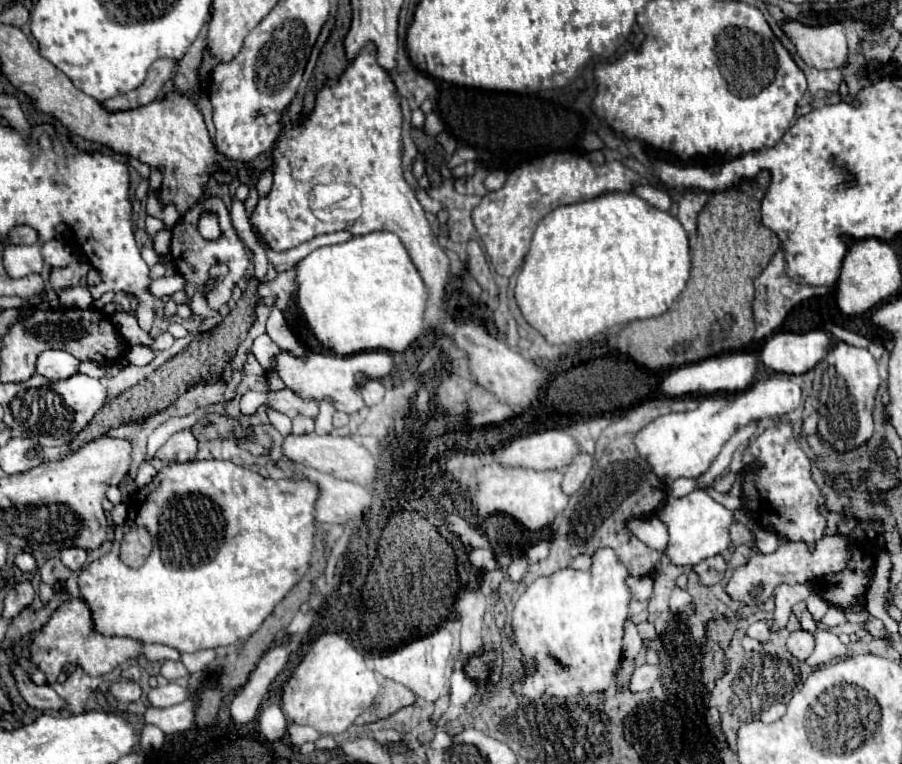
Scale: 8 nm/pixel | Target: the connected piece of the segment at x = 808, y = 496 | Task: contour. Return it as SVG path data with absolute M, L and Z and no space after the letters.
M781 421L769 427L763 435L753 439L743 451L743 509L759 523L759 527L777 533L785 541L803 541L813 551L815 543L823 539L827 519L819 511L825 505L825 495L813 481L811 469L817 463L809 459L799 439L793 433L791 421Z

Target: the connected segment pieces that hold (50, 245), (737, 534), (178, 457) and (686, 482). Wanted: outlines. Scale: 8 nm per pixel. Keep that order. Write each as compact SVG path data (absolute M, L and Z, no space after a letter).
M47 241L41 247L41 255L49 267L67 267L71 261L71 249L63 241Z
M734 522L730 527L730 536L733 543L743 543L743 545L749 545L753 547L753 533L751 530L739 522Z
M179 431L171 435L169 443L175 443L175 461L187 463L195 459L197 453L197 437L191 431Z
M677 479L673 481L673 485L669 487L669 493L673 497L685 497L691 493L691 489L697 487L697 479Z

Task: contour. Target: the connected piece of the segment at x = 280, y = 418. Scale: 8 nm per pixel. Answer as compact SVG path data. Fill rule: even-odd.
M267 409L267 417L269 417L269 423L273 427L277 427L277 431L281 435L289 435L291 433L291 423L289 423L289 417L287 415L283 415L283 413L275 411L275 409Z

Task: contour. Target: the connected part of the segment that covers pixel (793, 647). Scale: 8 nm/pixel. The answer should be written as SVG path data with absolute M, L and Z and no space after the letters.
M797 631L797 633L791 633L791 635L787 637L787 649L791 651L793 657L797 657L797 659L801 659L801 661L805 661L805 659L811 655L813 647L815 647L815 639L813 639L811 633Z

